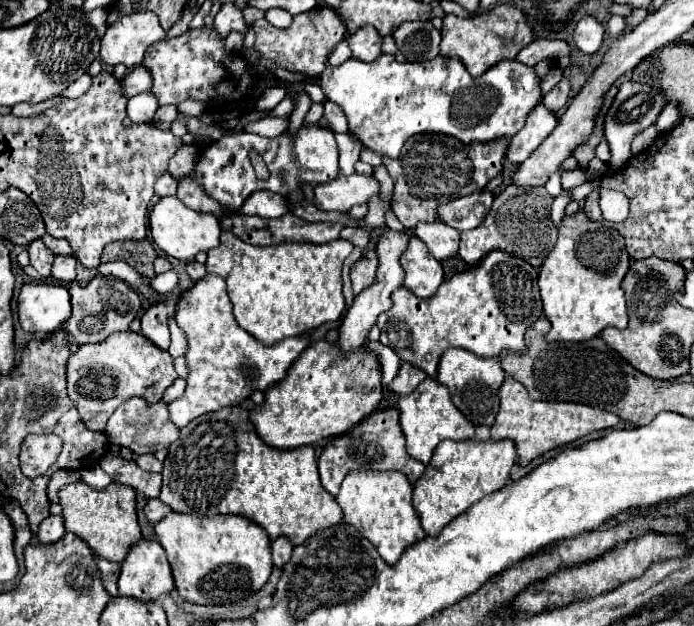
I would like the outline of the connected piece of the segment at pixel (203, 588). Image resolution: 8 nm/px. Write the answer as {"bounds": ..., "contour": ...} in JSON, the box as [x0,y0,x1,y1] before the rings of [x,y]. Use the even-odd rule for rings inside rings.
{"bounds":[154,513,272,605],"contour":[[[168,513],[158,525],[154,525],[156,539],[164,547],[176,589],[184,601],[198,603],[198,605],[226,605],[226,603],[240,603],[260,591],[270,573],[272,573],[272,555],[270,555],[270,537],[268,533],[240,515],[216,515],[216,517],[194,517],[194,515],[178,515]],[[222,565],[228,565],[236,571],[222,571]]]}

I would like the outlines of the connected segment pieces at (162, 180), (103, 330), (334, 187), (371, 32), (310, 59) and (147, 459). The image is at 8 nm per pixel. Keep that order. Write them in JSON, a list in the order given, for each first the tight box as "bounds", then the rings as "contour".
[{"bounds":[154,173,176,197],"contour":[[[162,173],[154,185],[154,191],[158,197],[166,197],[166,195],[176,195],[176,179],[170,177],[170,173]]]},{"bounds":[66,275,142,345],"contour":[[[96,275],[88,281],[86,287],[82,287],[78,281],[72,281],[68,291],[70,291],[72,315],[66,323],[66,327],[78,345],[100,343],[114,331],[126,331],[130,321],[138,315],[138,311],[142,307],[140,295],[128,283],[114,279],[114,277]]]},{"bounds":[314,175,378,211],"contour":[[[338,175],[314,189],[314,205],[320,211],[350,211],[350,207],[368,203],[378,193],[378,181],[366,175]]]},{"bounds":[348,25,382,61],"contour":[[[364,25],[358,29],[358,33],[348,37],[348,47],[352,51],[352,57],[358,61],[374,61],[382,53],[382,37],[372,25]]]},{"bounds":[254,7,348,77],"contour":[[[318,7],[308,13],[296,15],[288,29],[278,29],[270,25],[266,19],[258,19],[254,23],[254,29],[256,29],[256,47],[266,59],[274,61],[276,65],[292,73],[304,73],[308,77],[320,77],[320,73],[326,67],[328,55],[348,35],[346,25],[338,17],[338,13],[334,13],[330,7]]]},{"bounds":[134,455,162,473],"contour":[[[142,455],[142,457],[136,457],[134,461],[144,471],[150,471],[150,473],[160,473],[162,471],[162,463],[154,455]]]}]

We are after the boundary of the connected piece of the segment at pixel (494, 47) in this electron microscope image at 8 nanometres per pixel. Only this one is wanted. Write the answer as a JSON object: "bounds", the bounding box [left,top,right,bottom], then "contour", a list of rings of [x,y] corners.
{"bounds":[440,3,534,77],"contour":[[[502,3],[502,5],[494,7],[492,11],[476,15],[476,17],[446,15],[440,33],[442,33],[440,53],[446,57],[458,57],[466,65],[466,69],[472,77],[482,75],[498,61],[516,59],[518,51],[522,47],[526,47],[530,41],[534,41],[534,33],[530,29],[524,13],[508,3]]]}

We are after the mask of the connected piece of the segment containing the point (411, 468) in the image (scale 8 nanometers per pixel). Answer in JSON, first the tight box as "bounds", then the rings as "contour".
{"bounds":[318,409,424,497],"contour":[[[386,409],[386,411],[376,411],[370,417],[366,417],[362,423],[358,423],[356,427],[352,427],[352,431],[332,439],[320,459],[318,459],[318,471],[320,471],[320,481],[322,487],[336,497],[340,491],[340,483],[342,479],[356,469],[374,469],[374,471],[400,471],[408,477],[410,483],[416,483],[418,477],[424,473],[424,465],[414,461],[404,447],[404,433],[400,431],[400,423],[398,423],[398,411],[396,409]]]}

